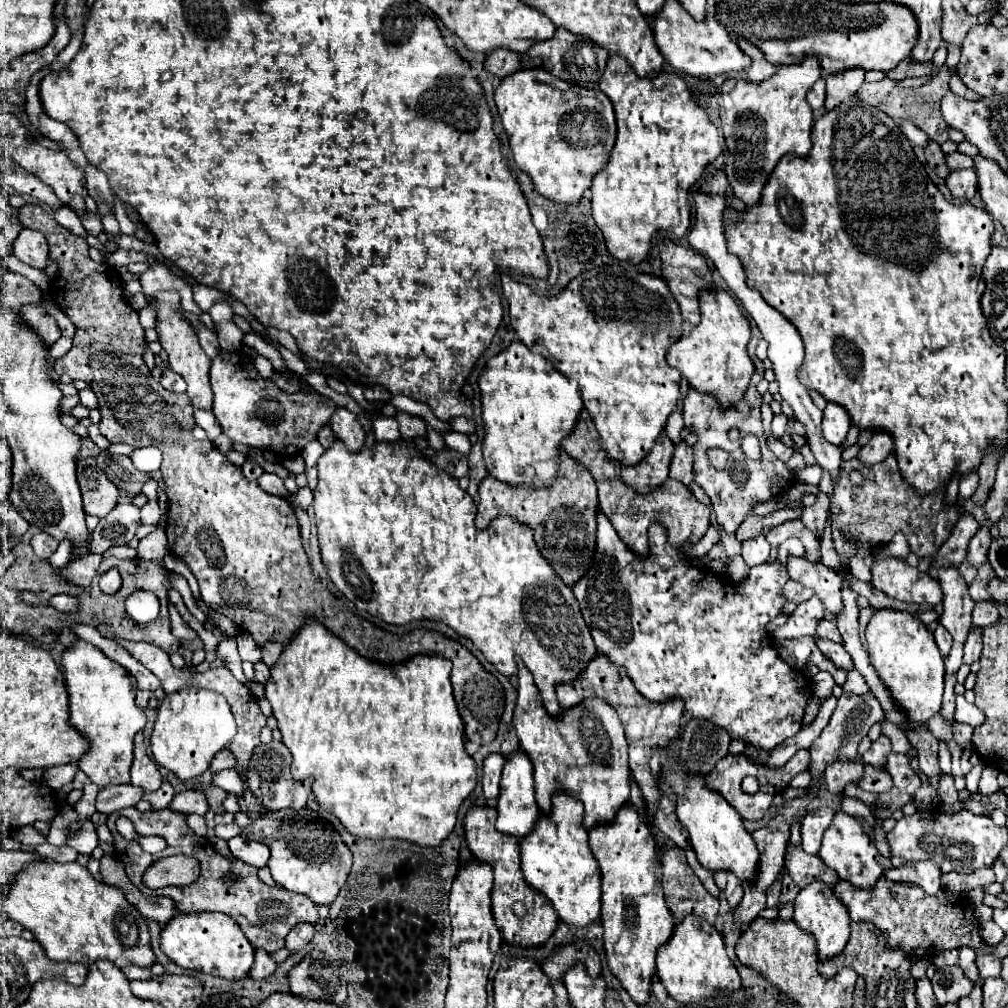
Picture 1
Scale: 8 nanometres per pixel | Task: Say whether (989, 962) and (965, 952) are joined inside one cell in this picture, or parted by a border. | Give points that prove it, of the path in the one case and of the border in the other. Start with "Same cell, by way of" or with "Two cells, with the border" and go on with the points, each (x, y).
Two cells, with the border (977, 952), (976, 965), (978, 966), (979, 976), (981, 977), (982, 981)

